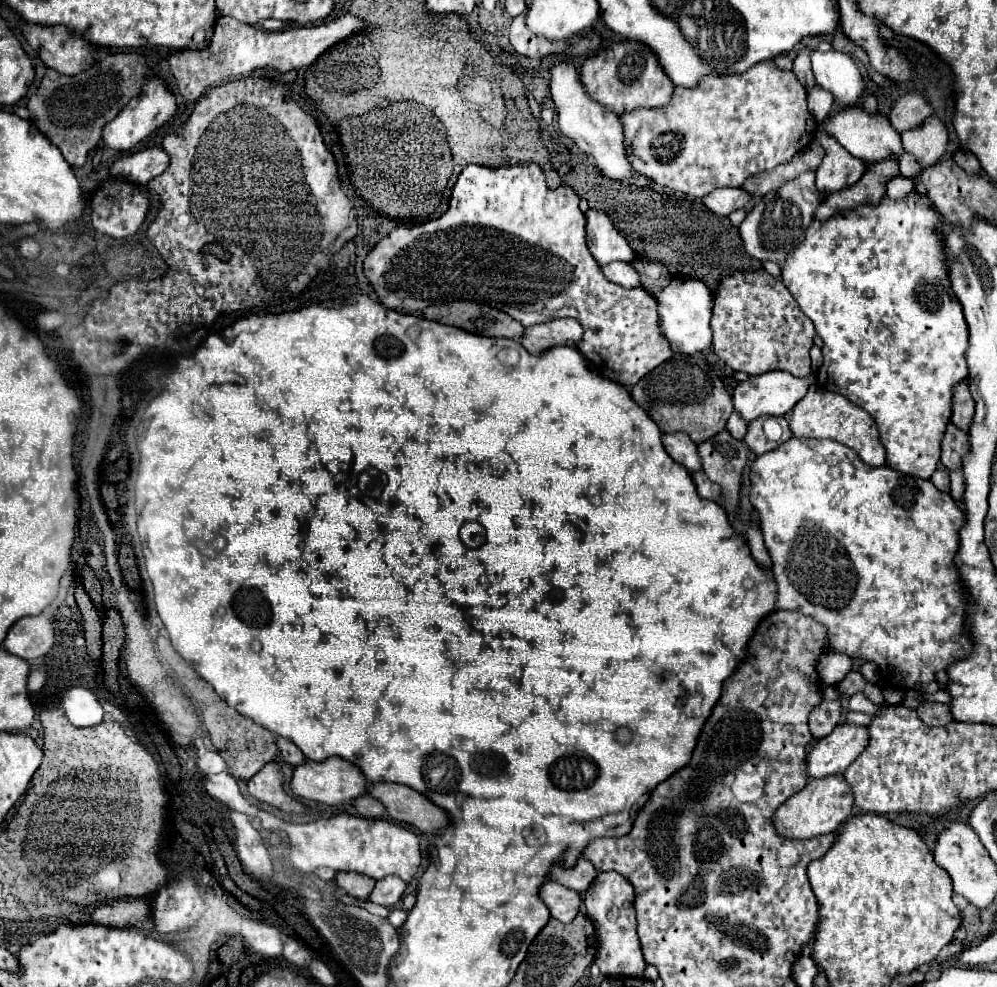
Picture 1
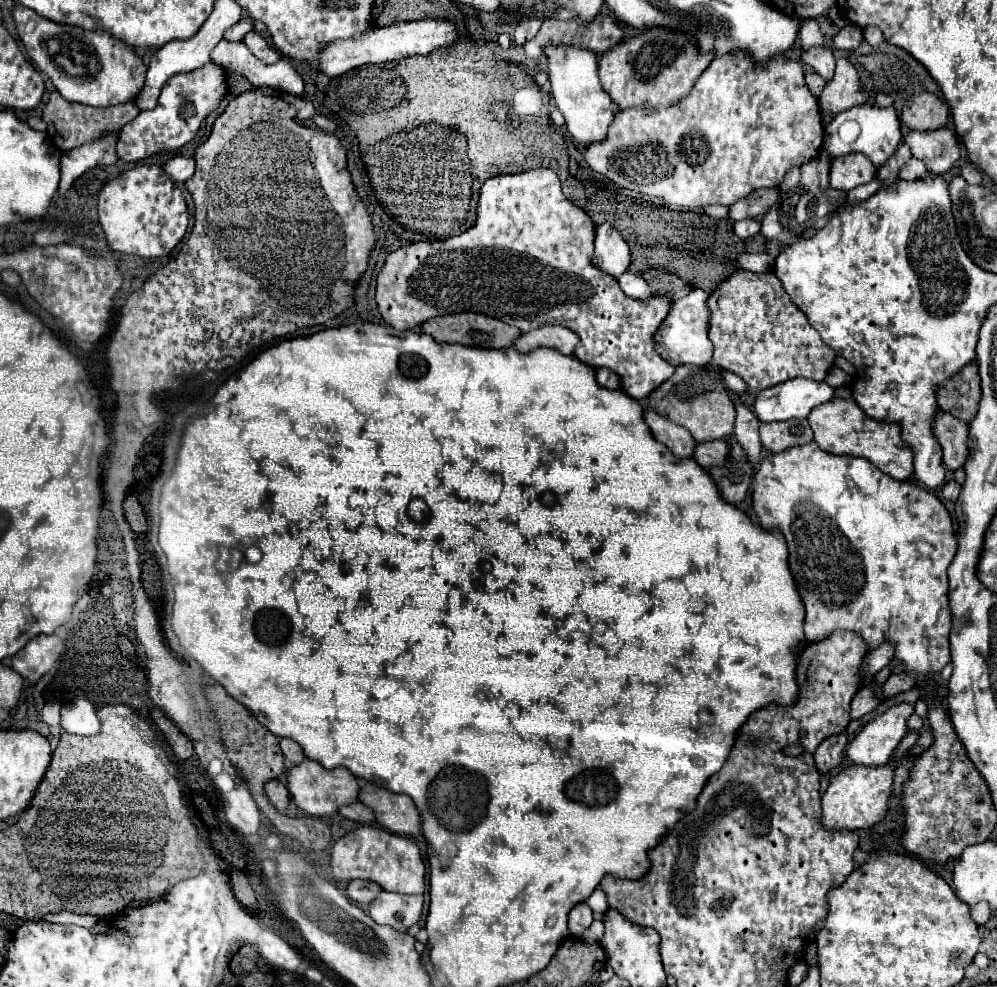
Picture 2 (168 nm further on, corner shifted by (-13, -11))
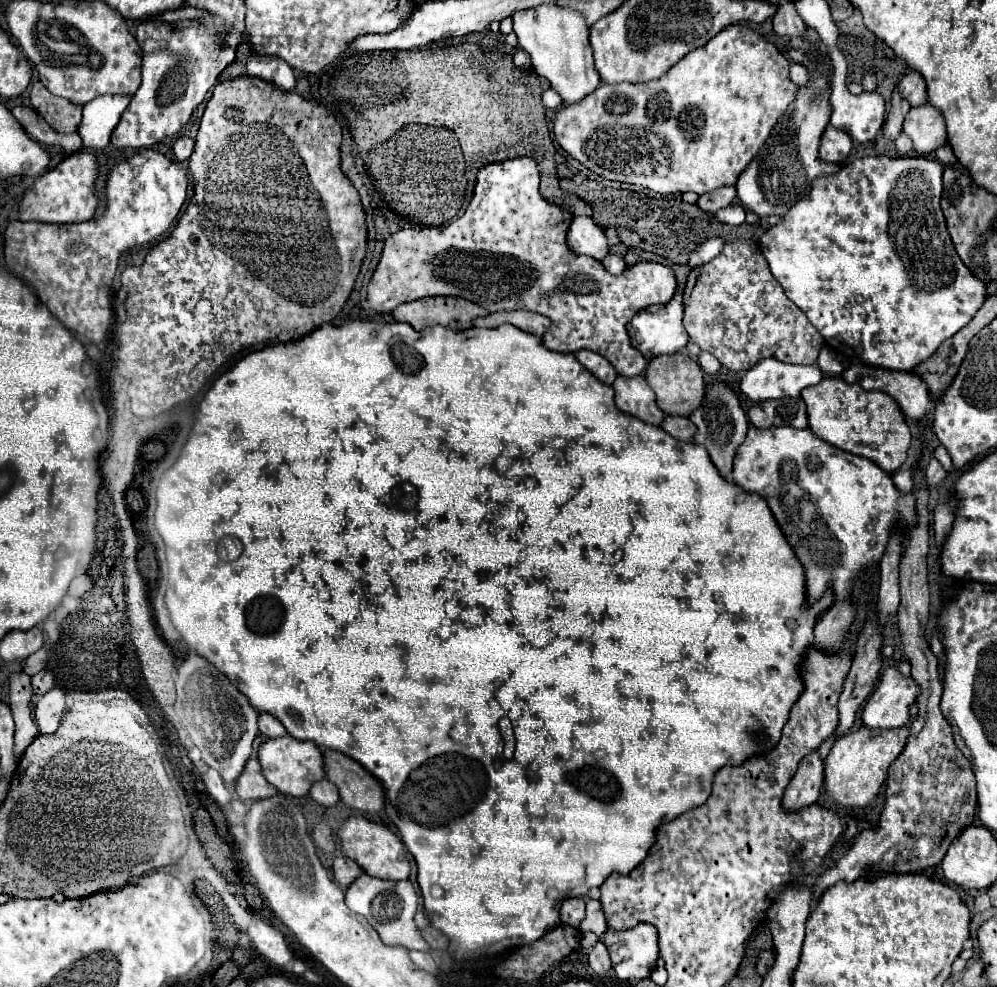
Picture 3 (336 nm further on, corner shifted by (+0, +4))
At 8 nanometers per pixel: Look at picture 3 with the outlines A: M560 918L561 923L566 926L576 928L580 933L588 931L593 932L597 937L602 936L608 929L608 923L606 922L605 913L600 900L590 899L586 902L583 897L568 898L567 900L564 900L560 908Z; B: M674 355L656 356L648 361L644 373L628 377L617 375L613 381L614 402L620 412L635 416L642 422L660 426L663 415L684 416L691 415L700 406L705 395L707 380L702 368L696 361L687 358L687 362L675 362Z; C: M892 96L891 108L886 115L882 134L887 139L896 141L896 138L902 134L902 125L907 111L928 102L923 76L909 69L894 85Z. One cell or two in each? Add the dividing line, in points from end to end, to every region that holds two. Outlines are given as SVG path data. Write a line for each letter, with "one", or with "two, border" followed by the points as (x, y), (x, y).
A: two, border (586, 902), (585, 914), (579, 928)
B: two, border (644, 373), (645, 380), (654, 393), (656, 405), (664, 414)
C: two, border (897, 82), (898, 91), (912, 106)

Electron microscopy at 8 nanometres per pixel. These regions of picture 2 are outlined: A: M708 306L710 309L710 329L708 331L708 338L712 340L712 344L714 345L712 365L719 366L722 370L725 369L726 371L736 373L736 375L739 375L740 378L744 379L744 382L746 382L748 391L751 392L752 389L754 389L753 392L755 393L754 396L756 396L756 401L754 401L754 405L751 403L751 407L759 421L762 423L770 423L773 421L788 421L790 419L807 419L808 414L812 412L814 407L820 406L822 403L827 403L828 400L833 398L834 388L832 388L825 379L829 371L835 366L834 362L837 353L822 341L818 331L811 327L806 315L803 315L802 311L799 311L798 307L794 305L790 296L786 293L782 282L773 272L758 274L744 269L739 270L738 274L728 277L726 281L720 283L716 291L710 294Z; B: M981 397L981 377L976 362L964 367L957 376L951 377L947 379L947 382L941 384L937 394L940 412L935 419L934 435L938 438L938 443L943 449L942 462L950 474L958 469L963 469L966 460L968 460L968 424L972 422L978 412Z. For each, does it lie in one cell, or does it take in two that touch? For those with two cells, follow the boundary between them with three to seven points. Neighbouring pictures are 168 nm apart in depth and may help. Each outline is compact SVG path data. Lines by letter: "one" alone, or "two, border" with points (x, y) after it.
A: two, border (824, 380), (812, 380), (806, 377), (795, 376), (777, 384), (761, 388), (755, 393)
B: two, border (940, 410), (949, 412), (967, 424)

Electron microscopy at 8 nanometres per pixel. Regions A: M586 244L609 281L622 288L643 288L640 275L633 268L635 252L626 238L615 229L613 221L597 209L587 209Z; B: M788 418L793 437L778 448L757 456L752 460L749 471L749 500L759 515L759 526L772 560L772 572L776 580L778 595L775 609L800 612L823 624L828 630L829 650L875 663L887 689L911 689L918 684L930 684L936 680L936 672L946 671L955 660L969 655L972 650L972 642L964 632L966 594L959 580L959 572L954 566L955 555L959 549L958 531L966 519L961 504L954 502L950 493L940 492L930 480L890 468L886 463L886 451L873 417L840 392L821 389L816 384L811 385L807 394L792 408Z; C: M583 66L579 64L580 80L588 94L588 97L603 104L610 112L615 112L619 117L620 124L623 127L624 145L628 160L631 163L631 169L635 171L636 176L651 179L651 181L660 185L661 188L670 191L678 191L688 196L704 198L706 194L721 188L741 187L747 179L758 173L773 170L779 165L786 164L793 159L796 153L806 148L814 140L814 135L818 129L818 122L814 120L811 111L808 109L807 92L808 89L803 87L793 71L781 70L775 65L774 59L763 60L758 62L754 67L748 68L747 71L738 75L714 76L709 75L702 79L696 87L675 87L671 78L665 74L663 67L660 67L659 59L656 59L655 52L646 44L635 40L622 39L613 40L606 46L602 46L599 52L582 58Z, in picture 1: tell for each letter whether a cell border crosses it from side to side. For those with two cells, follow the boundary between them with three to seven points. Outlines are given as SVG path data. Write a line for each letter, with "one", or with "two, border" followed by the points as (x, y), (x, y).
A: two, border (631, 263), (615, 260), (605, 263), (602, 267)
B: two, border (793, 436), (830, 438), (850, 447), (868, 465), (877, 466), (885, 464)
C: two, border (675, 87), (672, 91), (670, 102), (667, 105), (657, 107), (640, 106), (618, 115)

